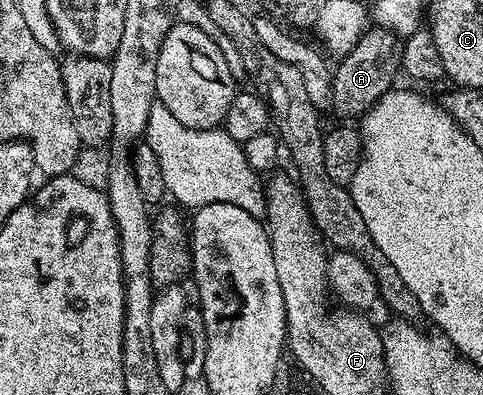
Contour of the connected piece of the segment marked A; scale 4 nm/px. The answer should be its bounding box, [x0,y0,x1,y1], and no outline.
[332,27,401,120]

